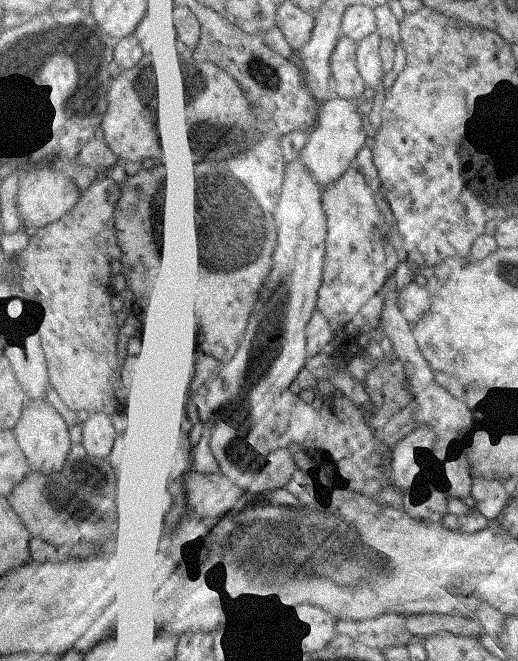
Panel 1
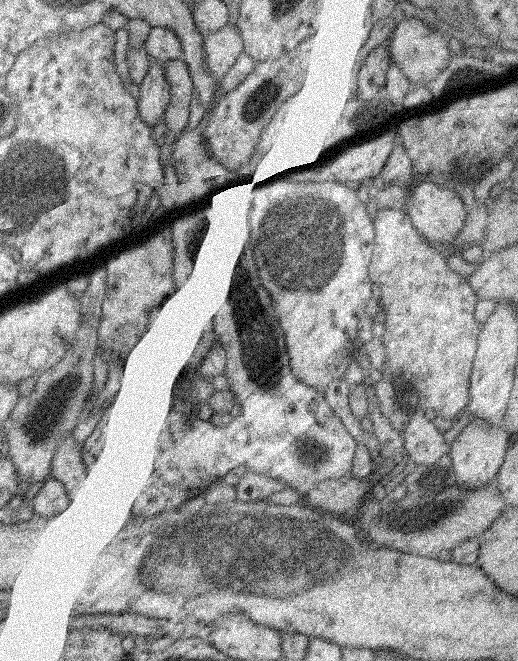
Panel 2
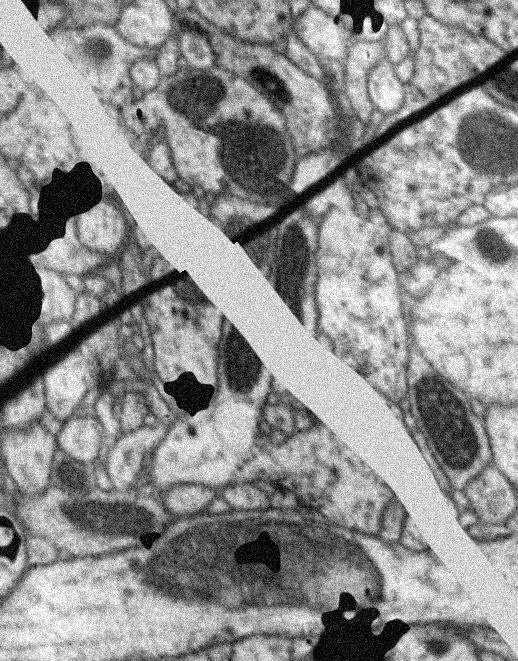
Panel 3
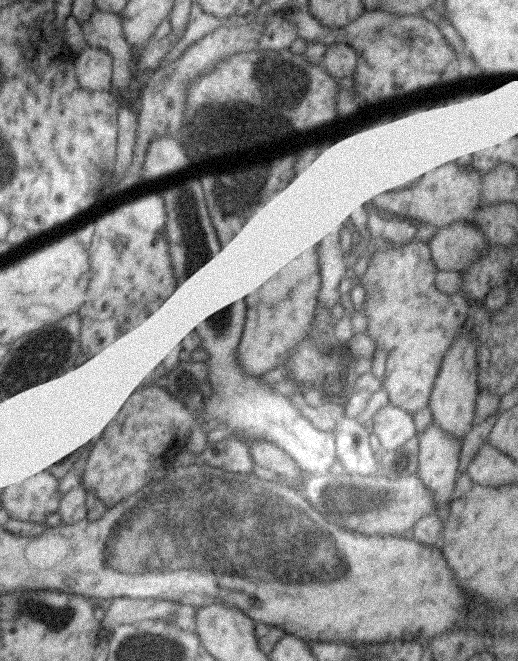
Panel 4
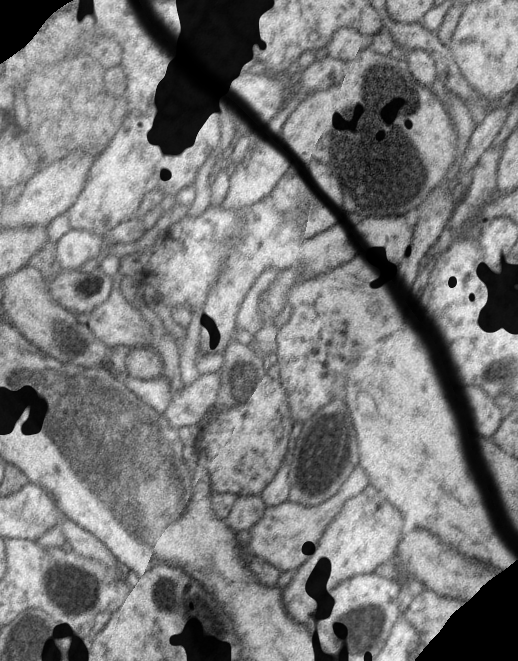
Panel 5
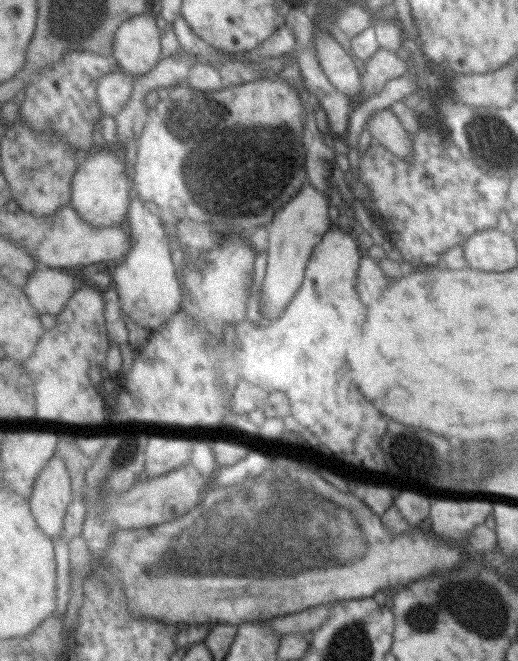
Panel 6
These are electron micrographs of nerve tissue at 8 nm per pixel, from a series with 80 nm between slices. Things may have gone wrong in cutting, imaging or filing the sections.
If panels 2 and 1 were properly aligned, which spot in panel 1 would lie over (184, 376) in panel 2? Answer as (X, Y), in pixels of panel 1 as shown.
(341, 359)

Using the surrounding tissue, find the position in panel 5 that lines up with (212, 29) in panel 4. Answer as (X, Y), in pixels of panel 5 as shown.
(465, 108)

